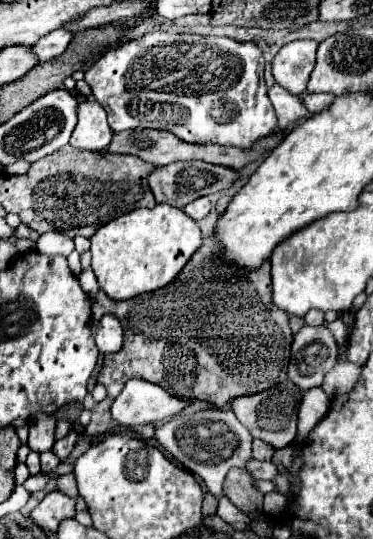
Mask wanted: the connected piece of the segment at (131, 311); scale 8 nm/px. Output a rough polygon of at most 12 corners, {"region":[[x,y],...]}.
{"region":[[216,236],[168,286],[122,302],[130,378],[222,408],[286,380],[292,330],[270,262]]}

